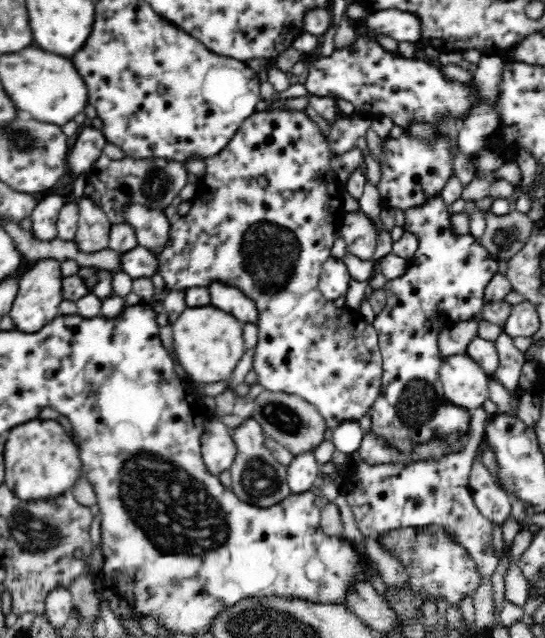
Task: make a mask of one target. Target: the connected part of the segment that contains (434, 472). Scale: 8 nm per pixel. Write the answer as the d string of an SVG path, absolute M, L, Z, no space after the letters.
M484 407L471 409L469 413L468 428L473 433L466 440L462 452L439 461L420 461L408 466L402 463L370 466L361 461L355 471L350 469L342 478L340 492L346 496L358 527L366 537L378 540L396 532L396 529L440 526L468 552L470 559L476 563L482 581L490 579L498 568L498 547L495 544L497 530L475 506L470 494L469 478L475 455L483 441L488 413Z

